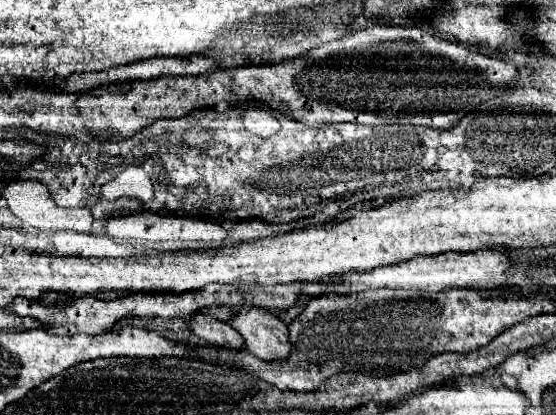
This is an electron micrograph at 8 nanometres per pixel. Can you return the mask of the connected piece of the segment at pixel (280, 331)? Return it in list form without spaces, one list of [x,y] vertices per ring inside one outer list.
[[[241,306],[229,322],[245,340],[245,348],[261,360],[287,358],[291,350],[287,326],[269,310]]]

